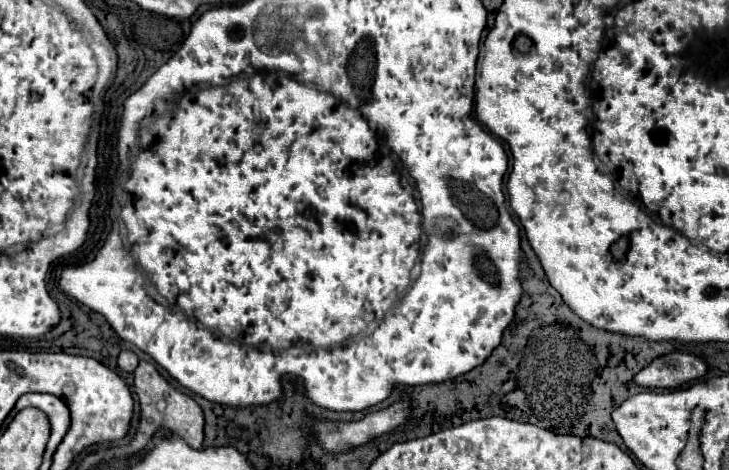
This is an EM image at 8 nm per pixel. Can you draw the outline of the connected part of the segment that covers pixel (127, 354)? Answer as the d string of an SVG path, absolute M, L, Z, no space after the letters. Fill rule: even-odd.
M121 351L121 355L119 355L119 367L123 371L133 373L137 369L137 365L139 365L139 359L137 359L137 355L133 351Z

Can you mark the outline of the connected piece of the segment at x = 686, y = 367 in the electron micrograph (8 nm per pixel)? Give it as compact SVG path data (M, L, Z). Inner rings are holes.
M669 353L653 359L645 369L635 375L635 383L643 387L675 389L693 379L707 375L709 365L691 353Z

